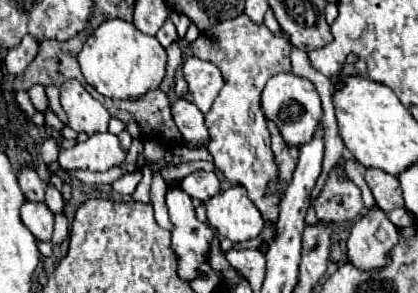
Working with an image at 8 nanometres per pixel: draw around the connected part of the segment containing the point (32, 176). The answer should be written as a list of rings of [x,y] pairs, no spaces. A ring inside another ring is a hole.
[[[22,168],[20,176],[18,176],[18,182],[20,182],[20,188],[22,188],[26,200],[30,200],[30,202],[44,202],[46,186],[42,186],[42,180],[38,178],[38,174],[34,170]]]

